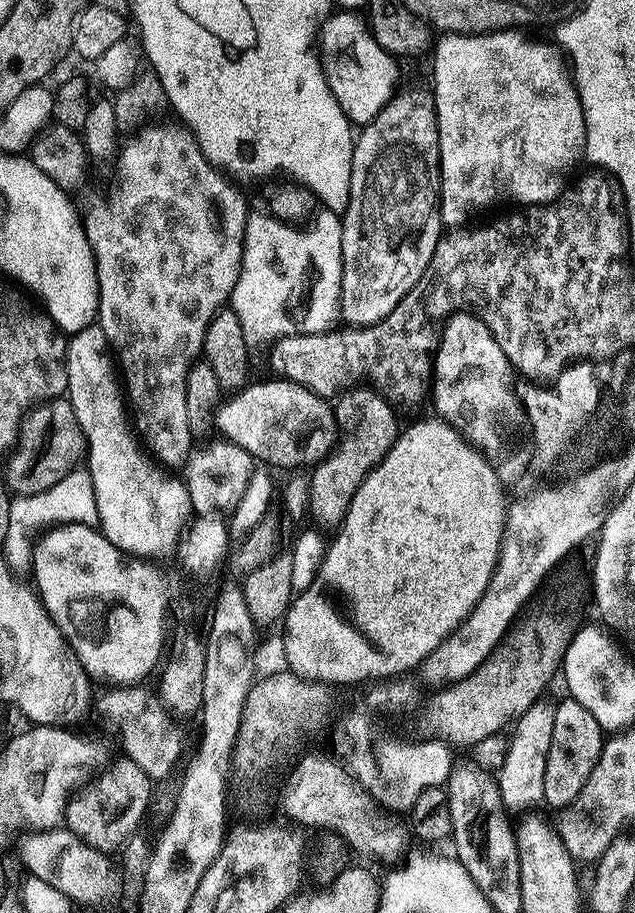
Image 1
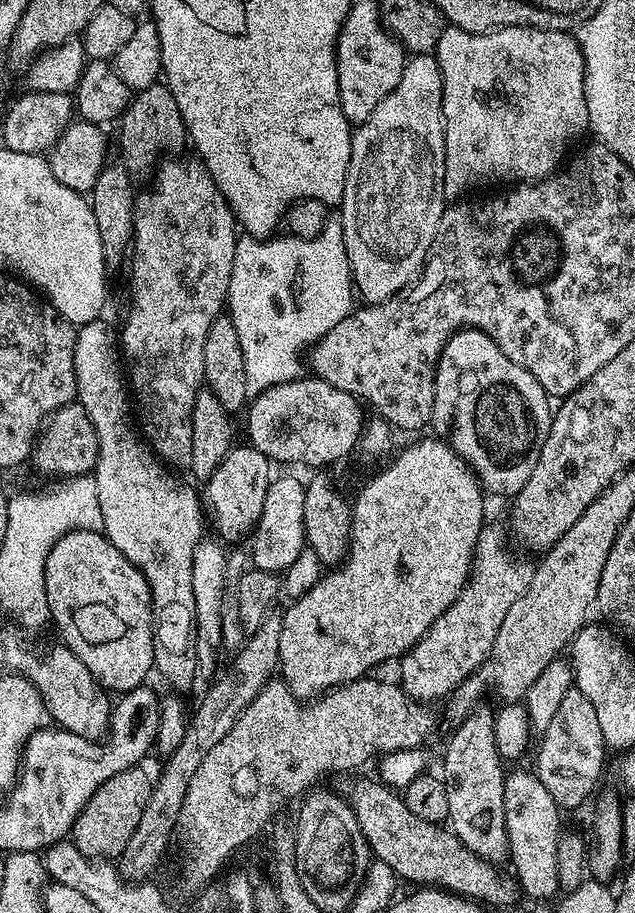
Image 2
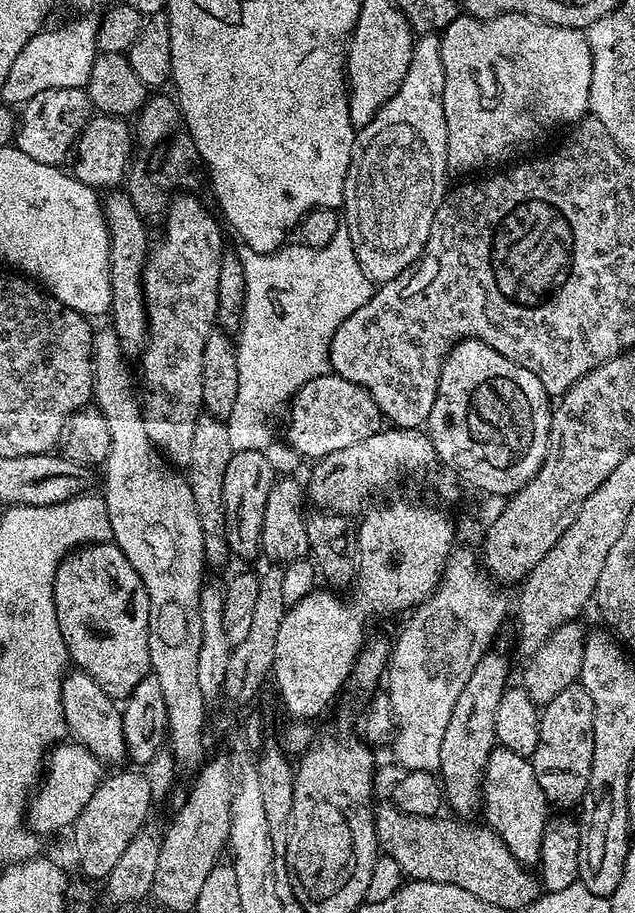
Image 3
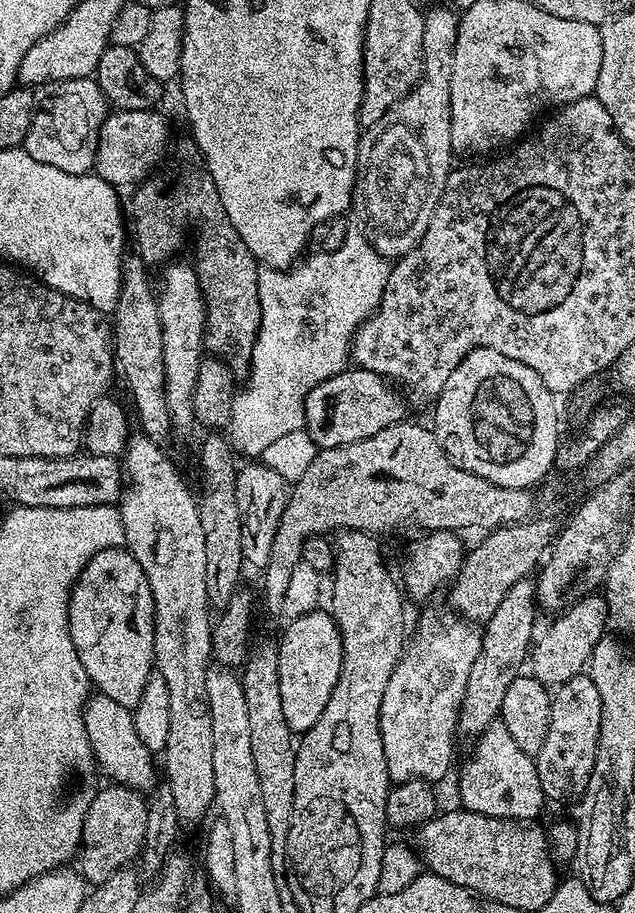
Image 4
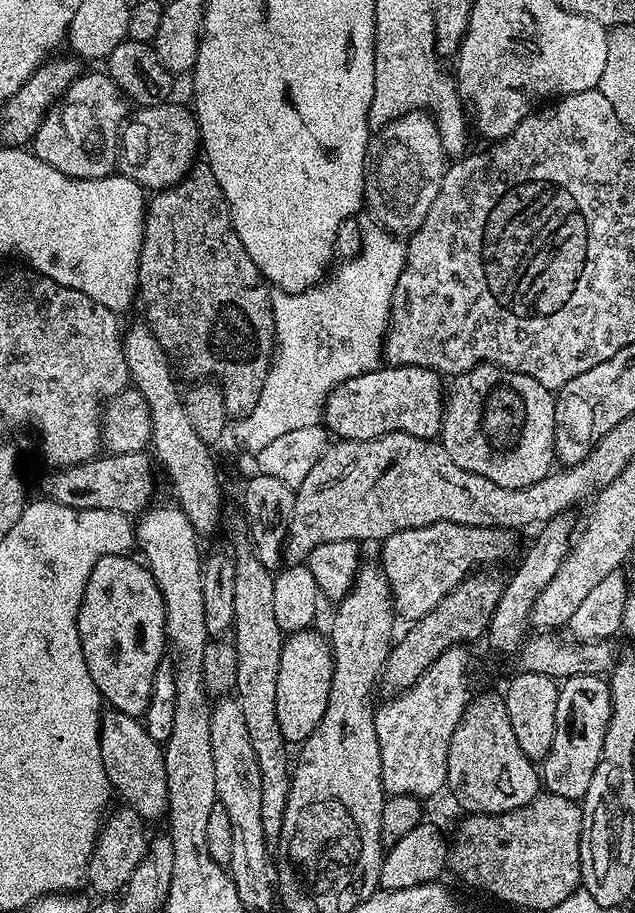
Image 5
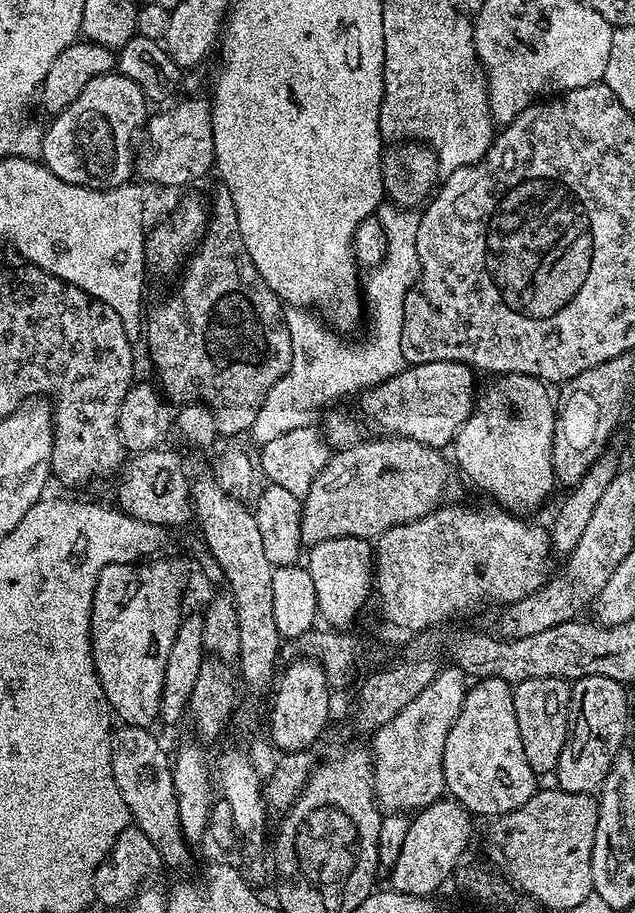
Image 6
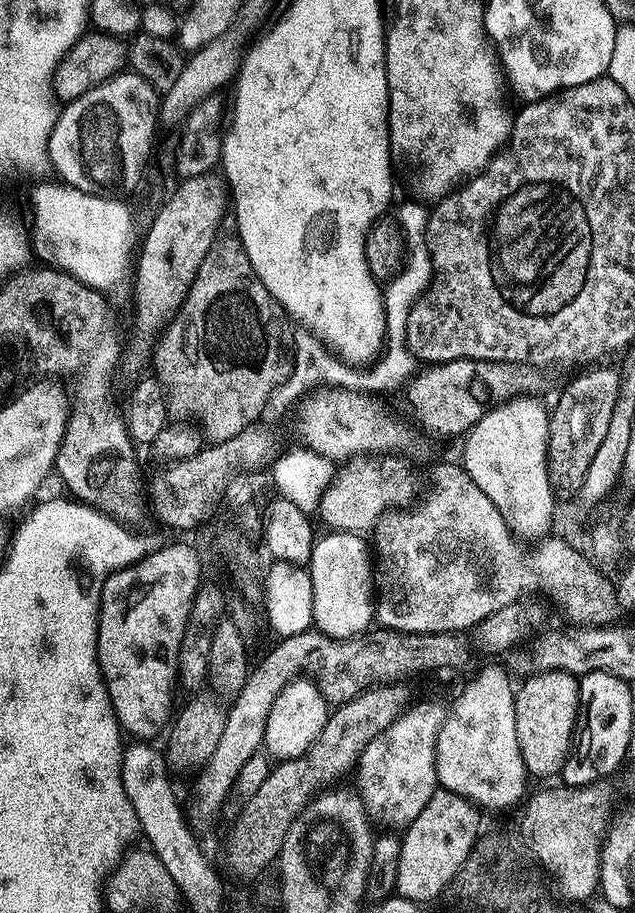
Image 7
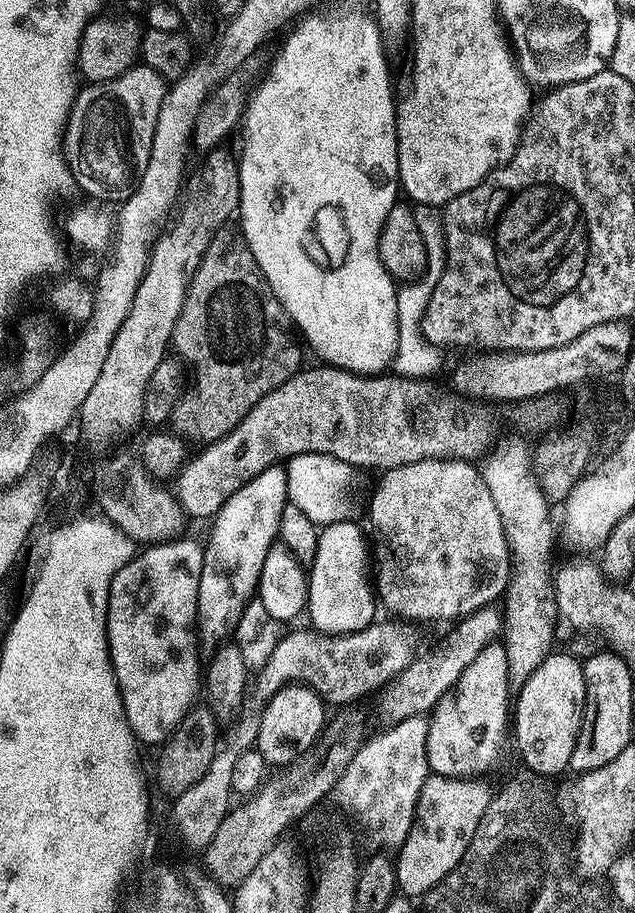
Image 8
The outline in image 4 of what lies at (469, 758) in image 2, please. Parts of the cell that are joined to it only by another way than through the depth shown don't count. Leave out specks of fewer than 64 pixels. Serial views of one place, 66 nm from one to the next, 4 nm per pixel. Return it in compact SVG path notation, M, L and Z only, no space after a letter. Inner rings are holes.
M529 578L514 582L494 610L481 633L480 650L474 665L470 668L466 694L459 710L457 733L475 738L485 731L499 717L507 687L520 674L531 651L536 629L536 581Z

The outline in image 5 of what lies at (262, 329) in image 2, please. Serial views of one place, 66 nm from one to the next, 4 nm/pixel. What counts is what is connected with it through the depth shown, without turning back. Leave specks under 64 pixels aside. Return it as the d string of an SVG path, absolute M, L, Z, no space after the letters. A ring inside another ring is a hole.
M376 228L359 237L357 256L353 260L346 261L320 283L305 292L271 293L276 343L269 372L354 372L358 375L381 367L394 286L404 269L408 250L403 239Z

